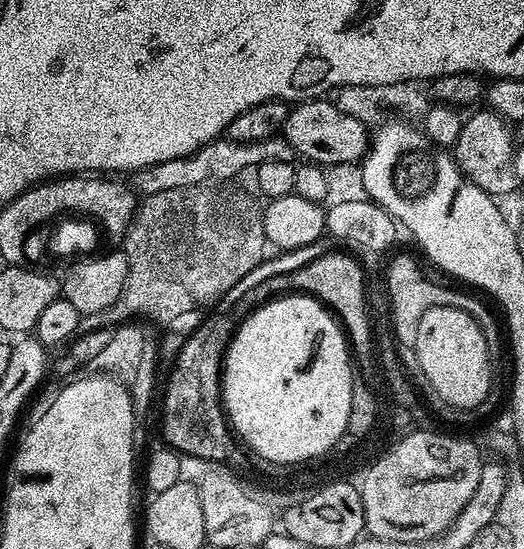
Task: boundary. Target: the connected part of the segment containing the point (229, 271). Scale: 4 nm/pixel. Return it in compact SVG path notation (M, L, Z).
M205 184L201 186L186 188L170 188L170 192L154 192L147 195L137 205L136 215L132 218L131 225L128 226L128 233L123 235L122 249L124 255L128 258L128 275L126 276L126 284L124 290L118 296L118 300L114 300L114 304L110 304L110 308L106 308L100 314L85 314L78 320L77 335L92 334L95 330L107 331L109 328L115 328L121 324L127 324L133 320L147 320L149 323L165 324L174 321L186 312L194 312L195 310L203 311L204 306L212 308L217 305L216 302L223 294L228 294L260 261L264 258L264 250L266 251L266 239L264 236L264 211L261 203L256 203L250 195L244 190L235 190L232 184Z

